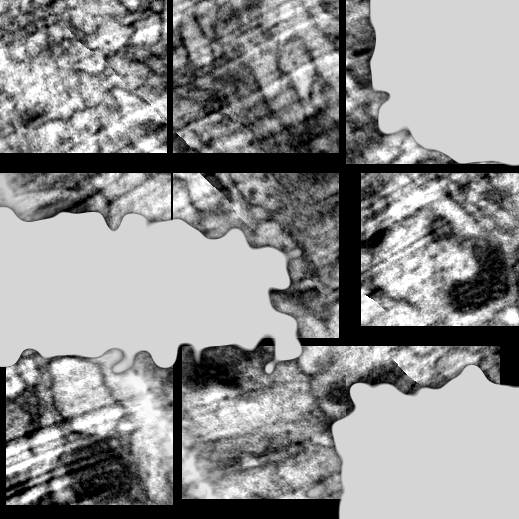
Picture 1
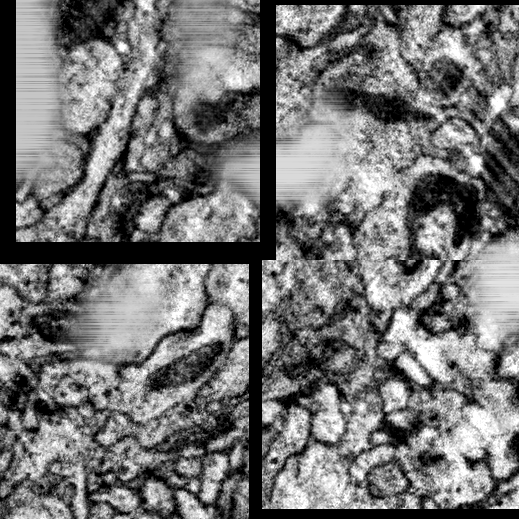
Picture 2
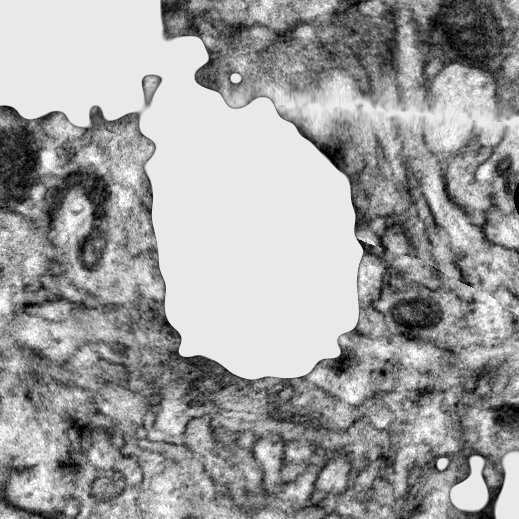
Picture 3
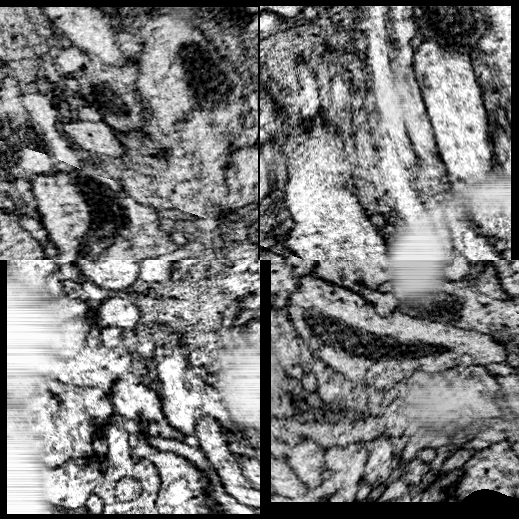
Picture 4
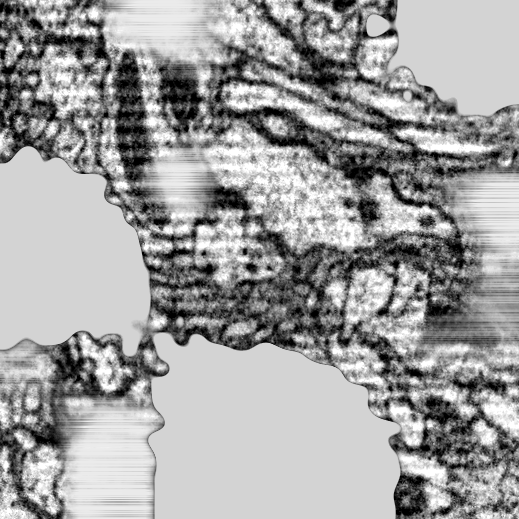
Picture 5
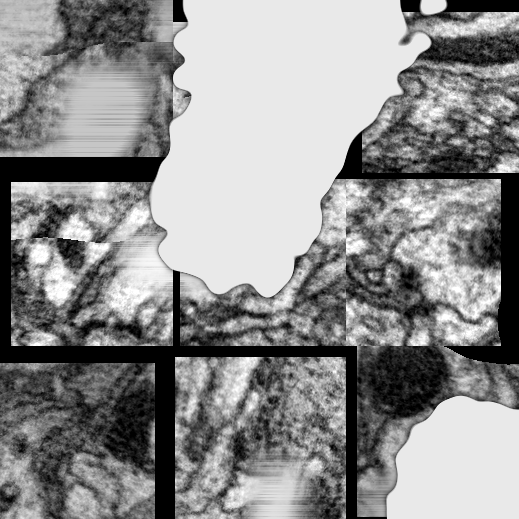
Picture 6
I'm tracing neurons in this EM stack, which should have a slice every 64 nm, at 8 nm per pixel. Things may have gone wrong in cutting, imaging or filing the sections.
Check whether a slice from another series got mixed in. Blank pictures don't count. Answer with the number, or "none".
none

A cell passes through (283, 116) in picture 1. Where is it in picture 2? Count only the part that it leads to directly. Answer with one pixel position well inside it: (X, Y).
(297, 432)

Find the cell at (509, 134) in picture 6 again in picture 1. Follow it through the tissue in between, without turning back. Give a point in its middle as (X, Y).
(147, 28)

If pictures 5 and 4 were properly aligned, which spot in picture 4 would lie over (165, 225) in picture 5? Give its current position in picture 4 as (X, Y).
(307, 318)

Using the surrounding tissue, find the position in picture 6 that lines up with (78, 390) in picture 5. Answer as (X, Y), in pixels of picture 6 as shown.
(374, 275)

